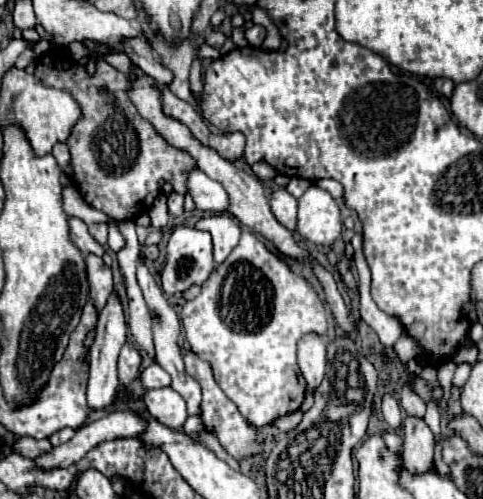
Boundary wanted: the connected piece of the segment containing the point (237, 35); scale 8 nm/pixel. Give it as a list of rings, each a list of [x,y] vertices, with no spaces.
[[[245,21],[243,26],[234,28],[232,31],[232,40],[237,47],[245,47],[248,45],[248,41],[245,38],[245,31],[253,26],[252,21]]]

